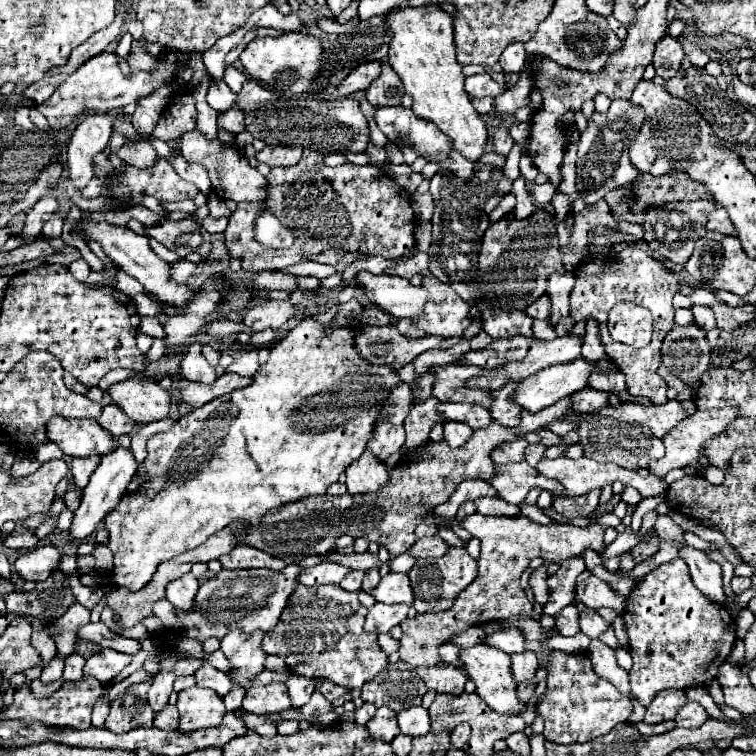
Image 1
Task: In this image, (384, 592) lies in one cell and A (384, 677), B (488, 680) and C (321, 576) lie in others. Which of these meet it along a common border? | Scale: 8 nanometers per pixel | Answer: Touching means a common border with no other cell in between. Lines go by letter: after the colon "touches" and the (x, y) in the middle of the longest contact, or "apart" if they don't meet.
A: apart
B: apart
C: apart

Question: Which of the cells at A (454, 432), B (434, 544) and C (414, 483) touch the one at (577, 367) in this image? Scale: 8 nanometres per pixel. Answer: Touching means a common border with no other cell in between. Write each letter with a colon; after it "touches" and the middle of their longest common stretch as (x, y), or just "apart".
A: apart
B: apart
C: touches (545, 406)

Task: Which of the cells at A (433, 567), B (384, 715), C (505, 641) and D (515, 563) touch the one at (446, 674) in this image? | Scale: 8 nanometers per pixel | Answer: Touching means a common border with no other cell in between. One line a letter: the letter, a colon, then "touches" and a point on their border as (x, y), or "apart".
A: apart
B: apart
C: apart
D: touches (428, 666)

